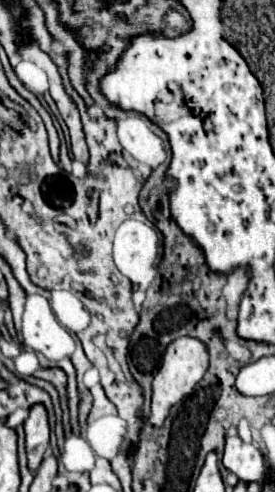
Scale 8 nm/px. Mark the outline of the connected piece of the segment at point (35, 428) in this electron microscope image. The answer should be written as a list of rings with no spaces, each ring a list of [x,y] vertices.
[[[34,405],[34,409],[30,409],[28,419],[24,421],[24,431],[26,431],[28,469],[36,471],[44,459],[44,453],[48,449],[48,437],[50,437],[48,415],[46,409],[42,409],[42,405]]]

